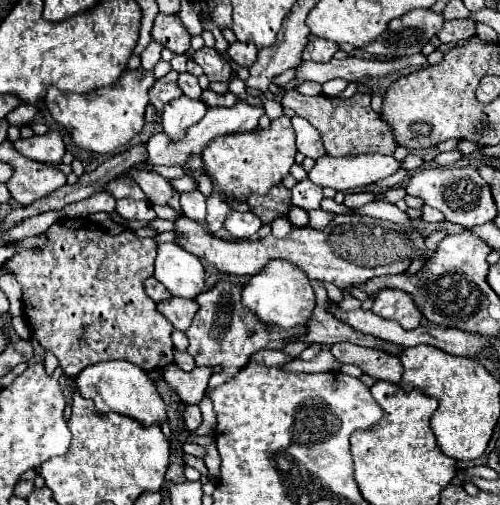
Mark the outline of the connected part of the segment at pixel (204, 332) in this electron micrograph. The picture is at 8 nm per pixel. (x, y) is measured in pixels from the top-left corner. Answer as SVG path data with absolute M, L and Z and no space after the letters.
M220 280L212 290L202 292L196 298L198 302L196 318L192 326L186 330L186 336L190 340L188 354L194 356L196 364L198 366L222 366L220 374L210 376L210 384L208 384L210 390L220 386L222 382L228 382L230 376L234 376L234 372L240 370L254 352L262 348L282 350L288 338L306 332L306 328L298 328L298 332L286 332L282 328L262 328L262 324L258 324L258 320L254 320L254 316L250 316L246 308L242 308L240 292L242 292L240 284L232 284L226 280Z

